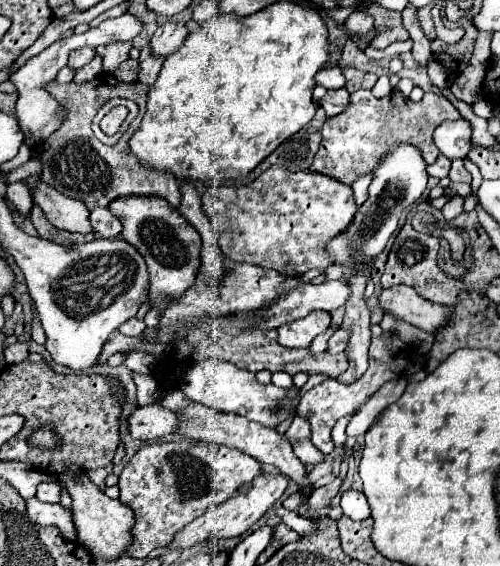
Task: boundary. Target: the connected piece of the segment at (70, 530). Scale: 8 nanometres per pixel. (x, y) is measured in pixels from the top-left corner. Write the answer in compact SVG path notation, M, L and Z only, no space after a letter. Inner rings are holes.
M36 497L26 501L26 509L28 509L28 517L42 525L54 525L58 527L60 535L66 541L76 541L76 525L72 523L72 509L64 509L60 503L42 503Z

